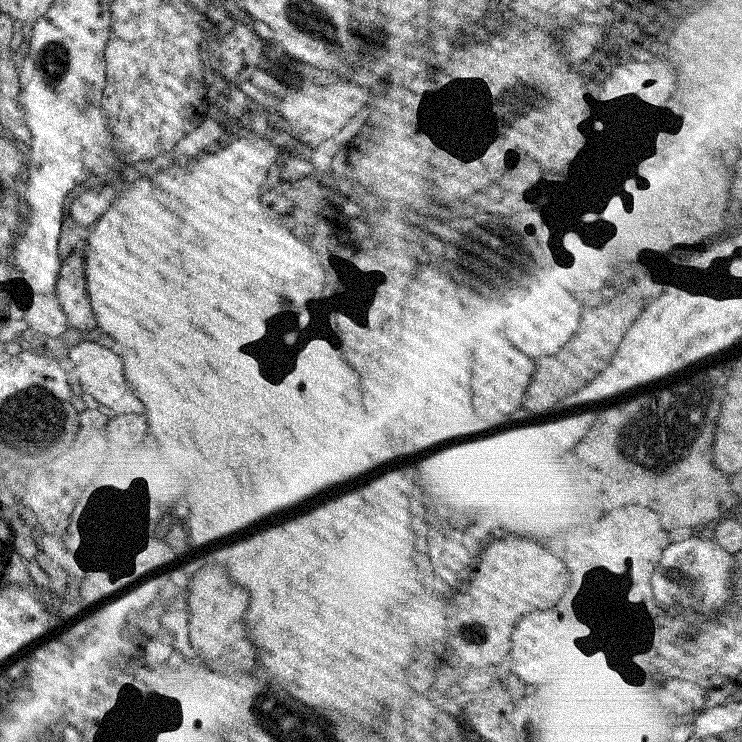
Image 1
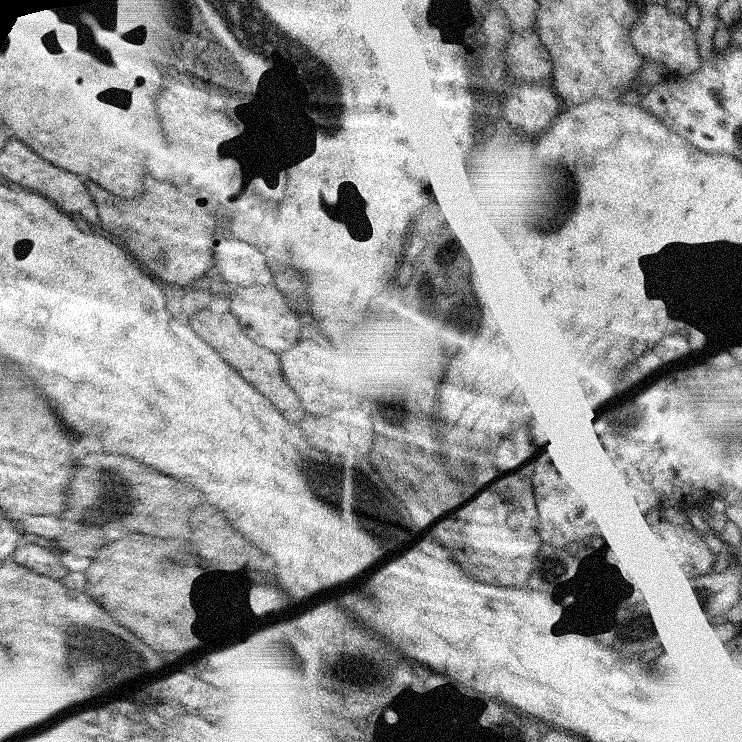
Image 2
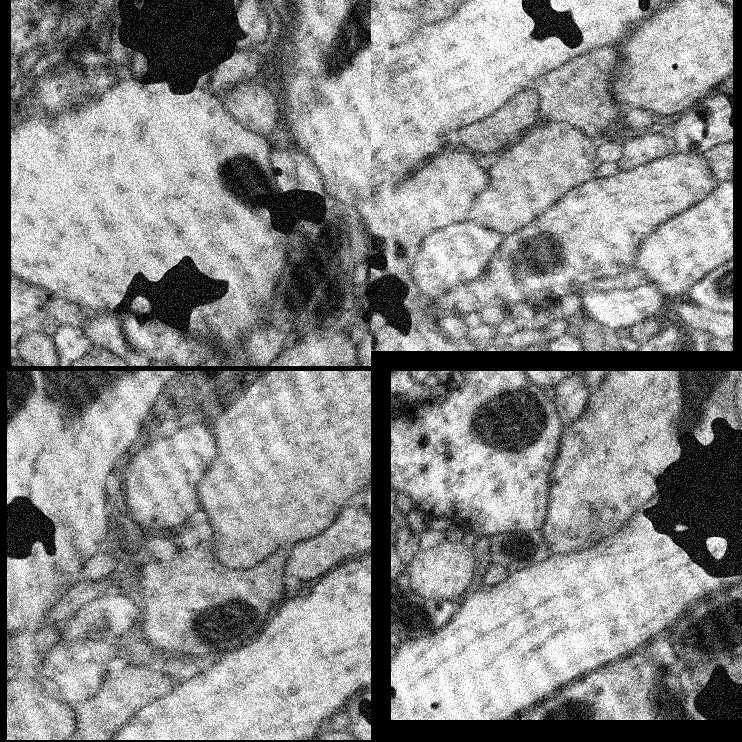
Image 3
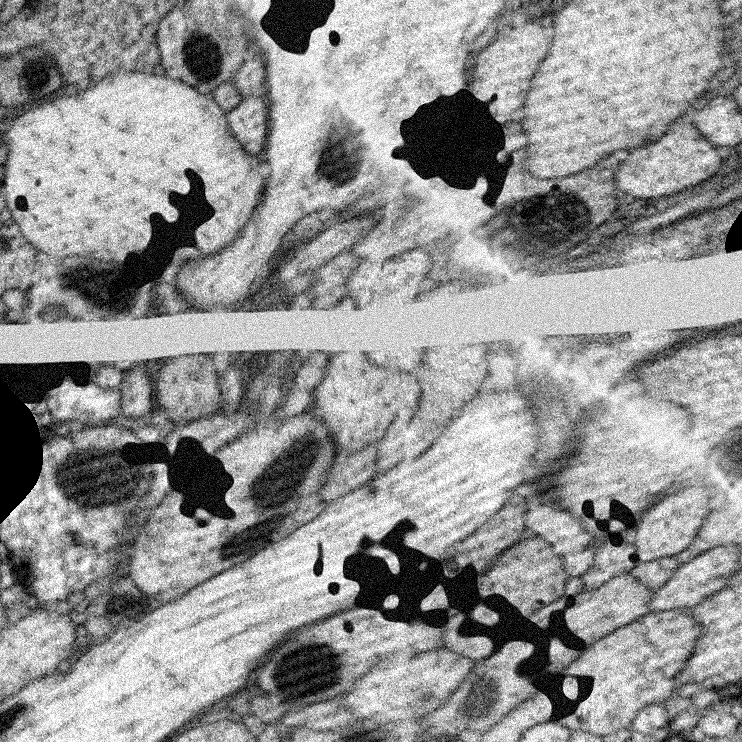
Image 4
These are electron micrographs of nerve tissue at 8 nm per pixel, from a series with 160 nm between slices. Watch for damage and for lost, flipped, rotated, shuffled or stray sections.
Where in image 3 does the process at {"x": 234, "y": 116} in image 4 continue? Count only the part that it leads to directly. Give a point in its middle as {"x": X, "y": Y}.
{"x": 254, "y": 107}

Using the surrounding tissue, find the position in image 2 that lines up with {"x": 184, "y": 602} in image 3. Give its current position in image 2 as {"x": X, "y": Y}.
{"x": 194, "y": 245}

